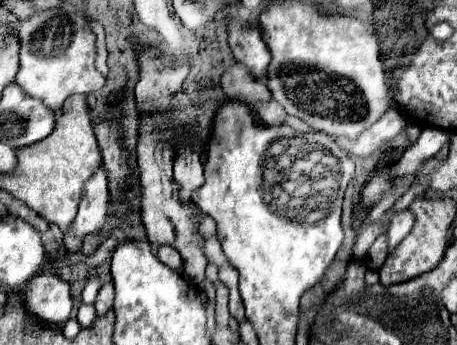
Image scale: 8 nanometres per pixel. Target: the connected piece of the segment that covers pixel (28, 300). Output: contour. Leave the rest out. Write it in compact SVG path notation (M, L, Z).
M40 273L30 279L20 291L24 291L24 305L30 313L50 325L64 325L74 309L70 287L56 279L52 273Z

